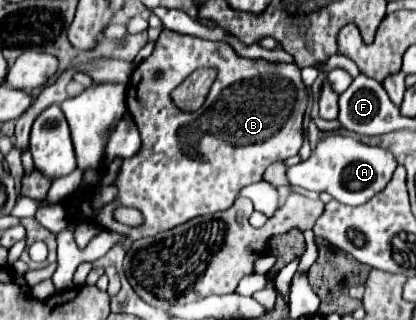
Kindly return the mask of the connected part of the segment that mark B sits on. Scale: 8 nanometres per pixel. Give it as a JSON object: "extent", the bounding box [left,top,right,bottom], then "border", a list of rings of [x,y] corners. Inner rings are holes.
{"extent":[64,30,308,240],"border":[[[162,30],[152,56],[140,62],[134,70],[134,76],[126,88],[126,104],[132,120],[140,130],[142,148],[132,158],[122,160],[114,182],[118,196],[110,204],[104,204],[100,210],[92,210],[96,192],[86,188],[72,194],[64,202],[64,206],[70,222],[92,222],[102,230],[124,234],[130,240],[140,240],[146,236],[156,236],[158,232],[166,232],[196,216],[228,210],[244,186],[262,180],[264,170],[272,162],[296,156],[302,146],[302,118],[308,106],[308,92],[300,80],[300,70],[294,68],[294,64],[274,66],[266,60],[242,58],[228,42],[212,42]],[[198,68],[218,68],[216,84],[210,88],[210,94],[198,112],[178,112],[178,108],[174,108],[174,102],[170,100],[170,92]],[[156,72],[162,72],[162,78],[156,78]],[[120,206],[138,208],[144,214],[144,226],[130,228],[118,224],[112,218],[112,212]]]}

